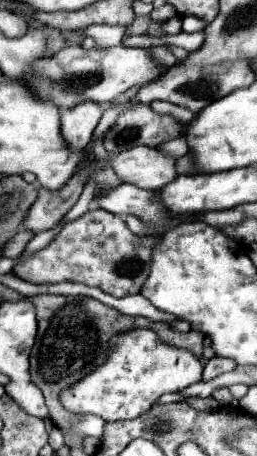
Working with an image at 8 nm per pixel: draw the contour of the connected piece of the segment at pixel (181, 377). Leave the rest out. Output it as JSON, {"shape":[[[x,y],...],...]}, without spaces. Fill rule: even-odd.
{"shape":[[[150,329],[130,331],[112,339],[110,357],[102,367],[86,375],[82,383],[62,391],[60,401],[72,413],[92,413],[104,421],[136,419],[146,413],[164,393],[176,393],[182,387],[202,381],[203,365],[190,351],[164,345]]]}

